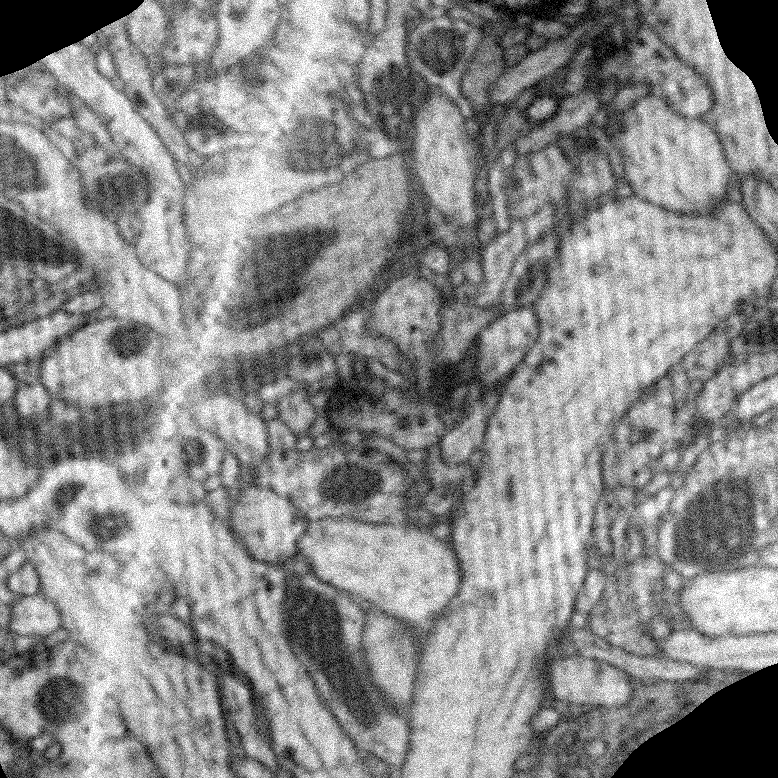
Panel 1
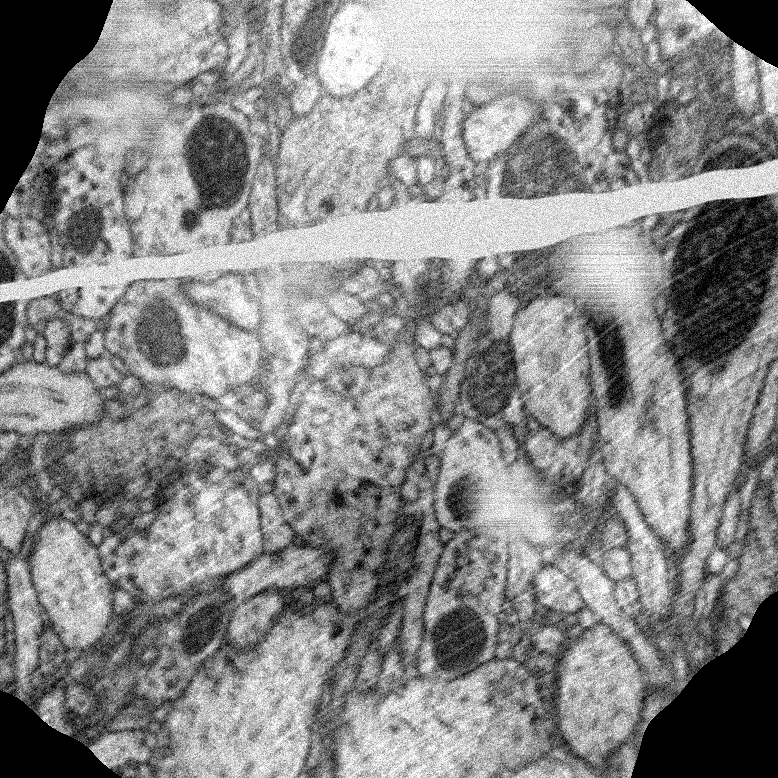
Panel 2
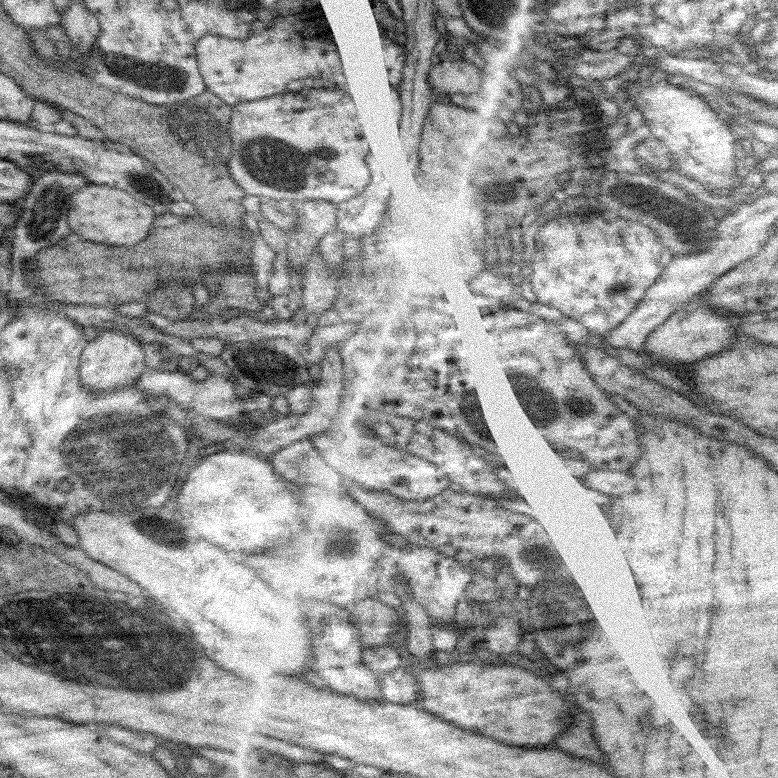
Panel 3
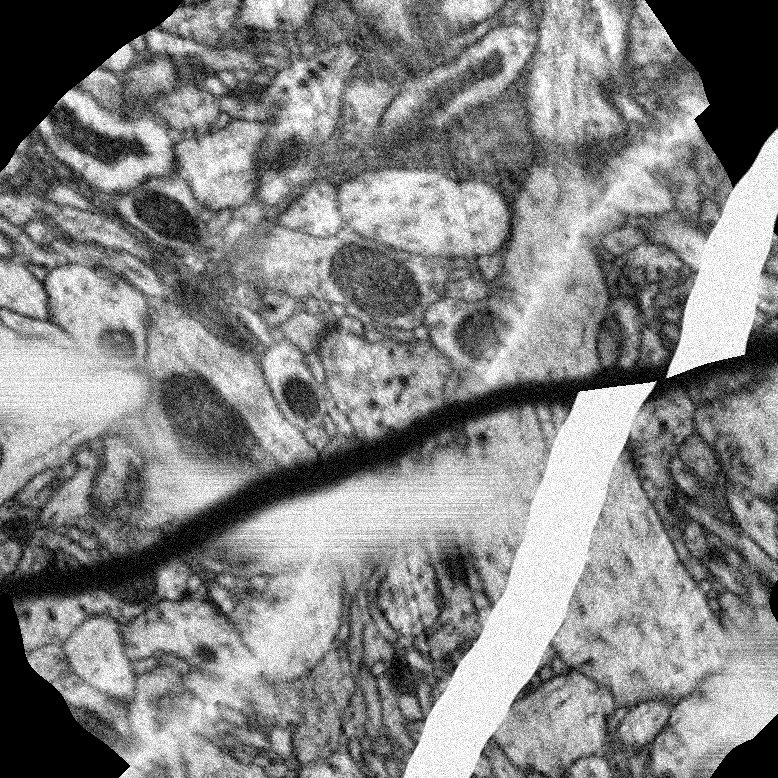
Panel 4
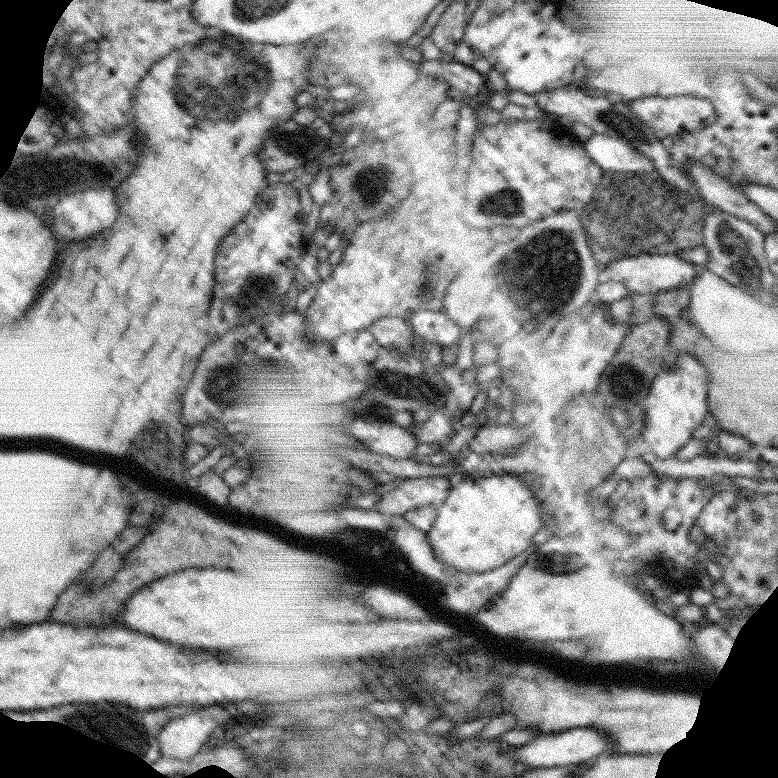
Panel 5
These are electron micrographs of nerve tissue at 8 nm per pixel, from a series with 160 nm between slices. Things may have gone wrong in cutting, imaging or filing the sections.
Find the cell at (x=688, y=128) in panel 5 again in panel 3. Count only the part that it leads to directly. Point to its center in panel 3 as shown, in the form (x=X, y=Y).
(x=238, y=72)

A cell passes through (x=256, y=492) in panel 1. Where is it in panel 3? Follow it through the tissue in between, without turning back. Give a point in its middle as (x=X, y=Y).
(x=291, y=429)

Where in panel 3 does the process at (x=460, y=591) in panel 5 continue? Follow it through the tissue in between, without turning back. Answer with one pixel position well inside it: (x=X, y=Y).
(x=332, y=552)

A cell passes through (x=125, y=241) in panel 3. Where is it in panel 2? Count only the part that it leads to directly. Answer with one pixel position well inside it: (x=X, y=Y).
(x=356, y=41)

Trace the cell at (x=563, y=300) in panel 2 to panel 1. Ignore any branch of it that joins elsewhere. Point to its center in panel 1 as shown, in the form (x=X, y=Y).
(x=410, y=573)

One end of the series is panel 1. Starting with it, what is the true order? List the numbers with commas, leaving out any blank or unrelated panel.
1, 4, 2, 3, 5

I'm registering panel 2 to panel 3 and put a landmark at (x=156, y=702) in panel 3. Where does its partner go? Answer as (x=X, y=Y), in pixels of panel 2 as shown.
(x=748, y=343)

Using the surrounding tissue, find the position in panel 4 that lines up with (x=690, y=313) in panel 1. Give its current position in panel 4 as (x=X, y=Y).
(x=647, y=557)

